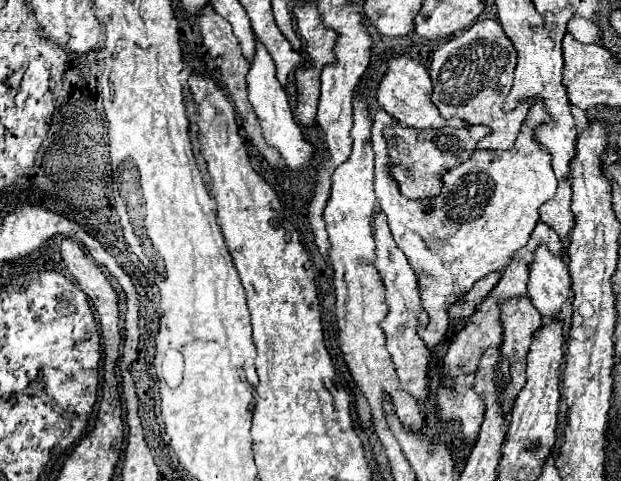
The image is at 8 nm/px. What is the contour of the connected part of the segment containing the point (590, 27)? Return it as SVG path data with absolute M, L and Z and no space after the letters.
M573 18L567 24L567 32L577 40L577 42L599 42L601 30L593 20L587 18Z

